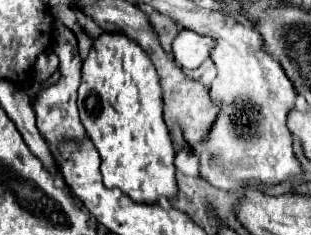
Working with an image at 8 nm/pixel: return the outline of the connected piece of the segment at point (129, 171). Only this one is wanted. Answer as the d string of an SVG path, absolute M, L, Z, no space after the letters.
M103 32L83 62L79 86L81 122L101 154L107 188L119 188L135 202L165 202L175 196L175 146L163 120L161 86L145 50L121 32Z

